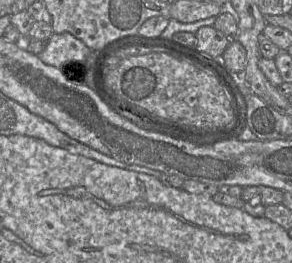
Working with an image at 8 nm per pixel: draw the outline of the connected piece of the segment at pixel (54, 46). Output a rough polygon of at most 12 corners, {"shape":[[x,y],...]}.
{"shape":[[64,32],[52,34],[37,56],[80,75],[91,49]]}

